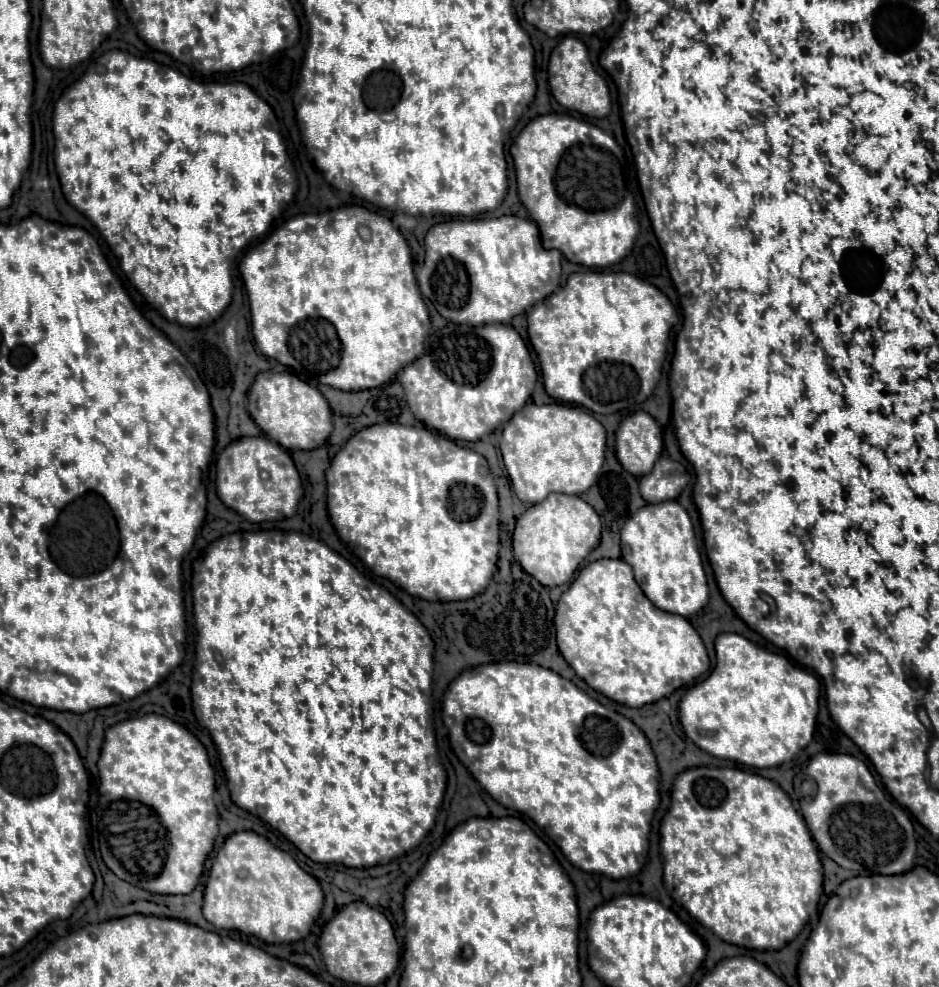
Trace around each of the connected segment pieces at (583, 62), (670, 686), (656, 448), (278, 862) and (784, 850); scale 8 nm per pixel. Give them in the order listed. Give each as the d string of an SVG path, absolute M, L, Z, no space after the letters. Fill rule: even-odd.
M566 36L552 50L550 64L548 64L548 82L550 82L552 96L564 108L576 110L576 112L580 112L584 116L590 116L590 118L604 118L604 116L610 114L608 86L602 80L602 76L596 74L596 70L592 68L588 50L586 50L586 46L578 38Z
M604 558L582 568L570 588L560 596L554 628L558 648L574 672L596 692L630 708L640 708L670 696L674 690L700 678L710 668L706 648L692 624L682 616L658 610L644 596L632 576L632 568L624 560Z
M634 412L624 418L616 432L616 458L632 476L650 472L662 454L662 430L646 412Z
M236 832L228 836L212 864L210 878L204 888L204 918L210 924L224 930L240 930L244 934L252 934L266 944L292 944L304 940L310 934L312 924L318 920L322 904L324 892L316 878L306 874L290 854L278 850L256 832Z
M690 768L678 774L674 788L672 788L672 806L666 818L662 820L660 826L662 832L662 842L664 842L664 886L670 892L670 896L682 904L700 924L710 928L718 938L724 942L742 946L742 948L752 948L752 950L780 950L788 942L792 942L804 924L807 924L811 912L818 911L819 898L823 893L823 873L820 864L820 852L802 820L802 816L794 810L788 794L772 780L766 780L758 774L744 772L740 768Z

